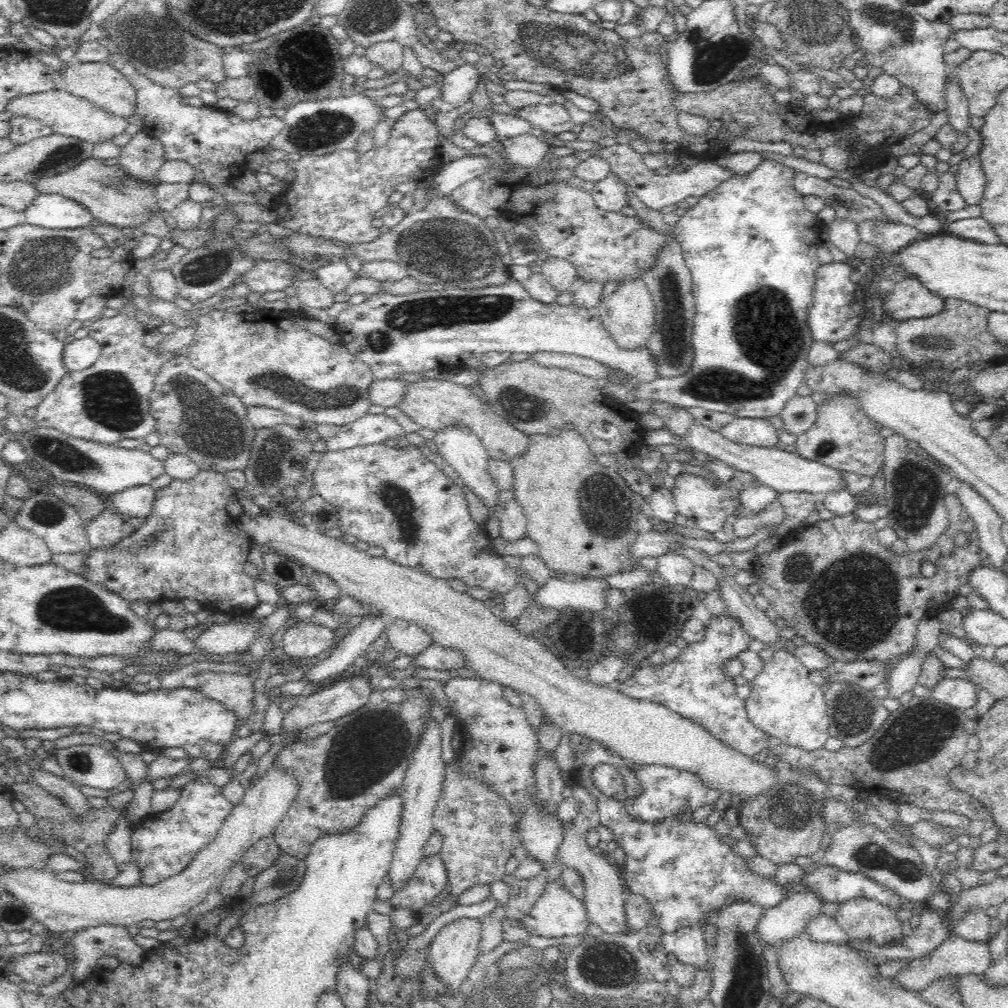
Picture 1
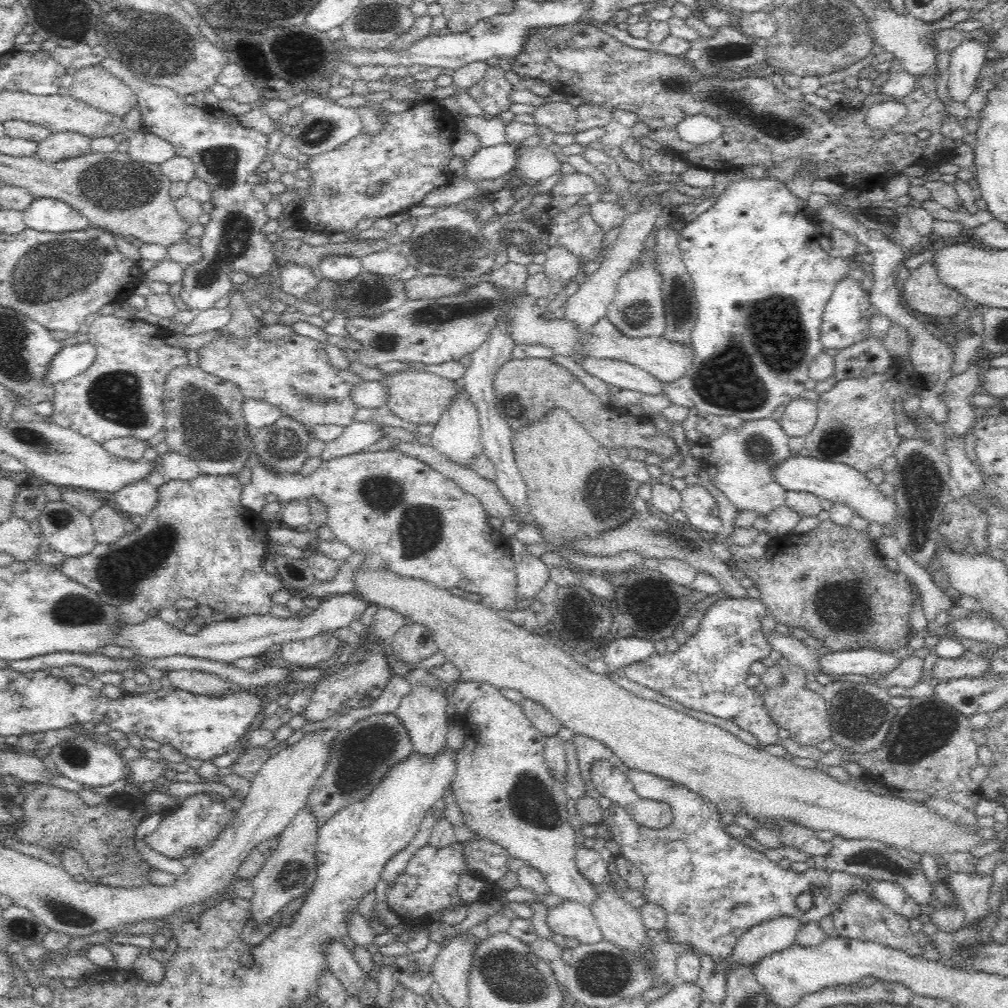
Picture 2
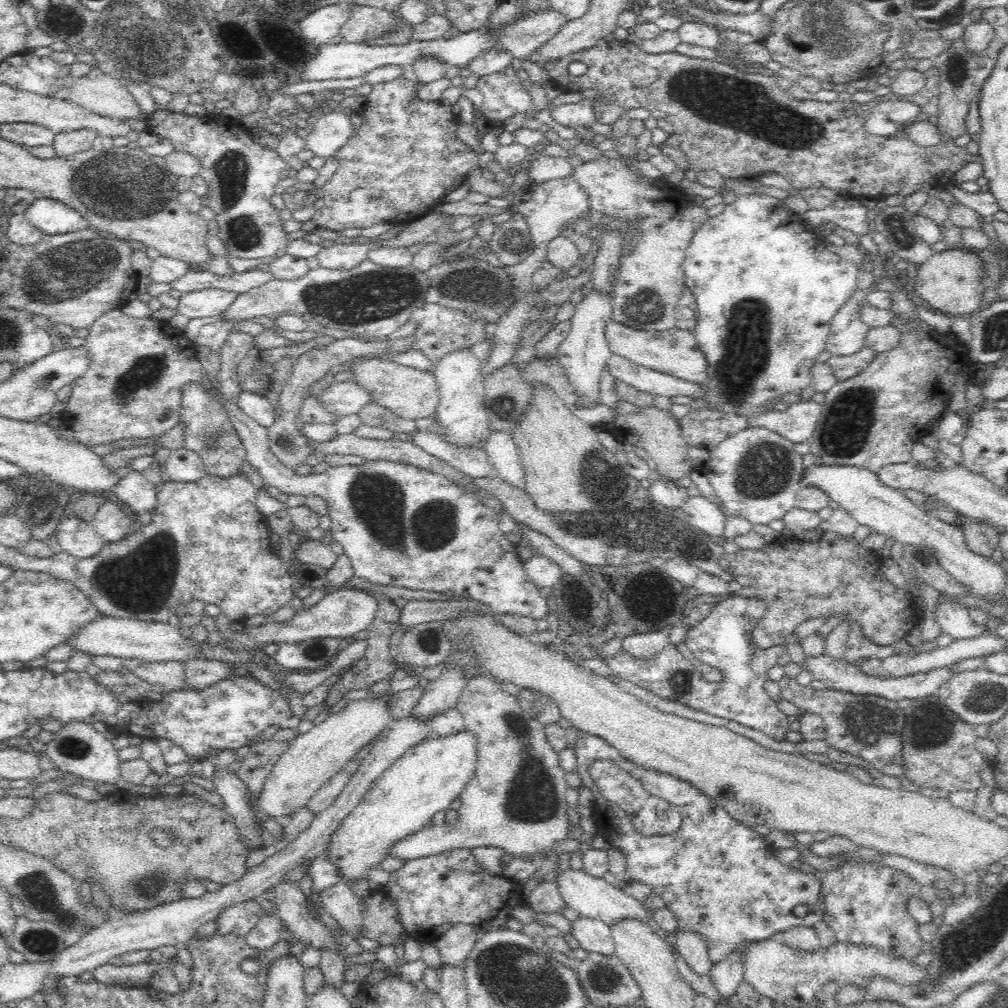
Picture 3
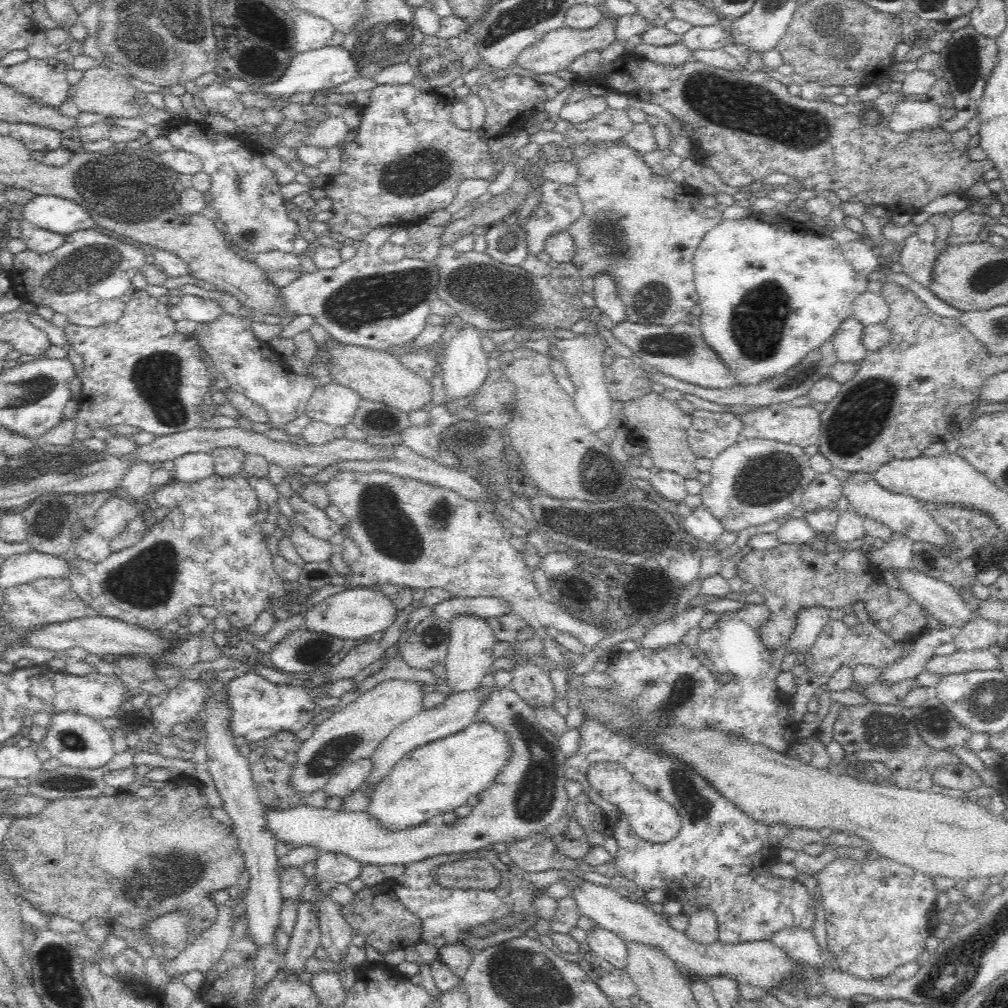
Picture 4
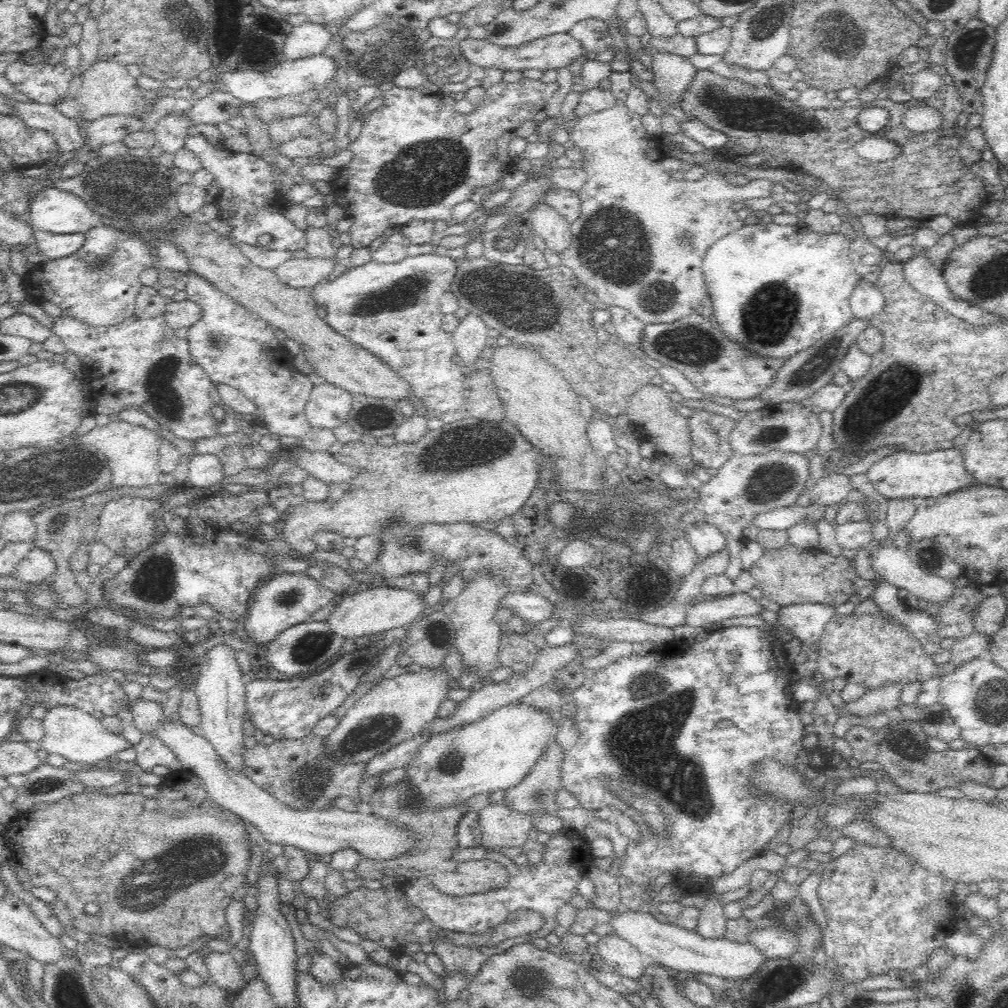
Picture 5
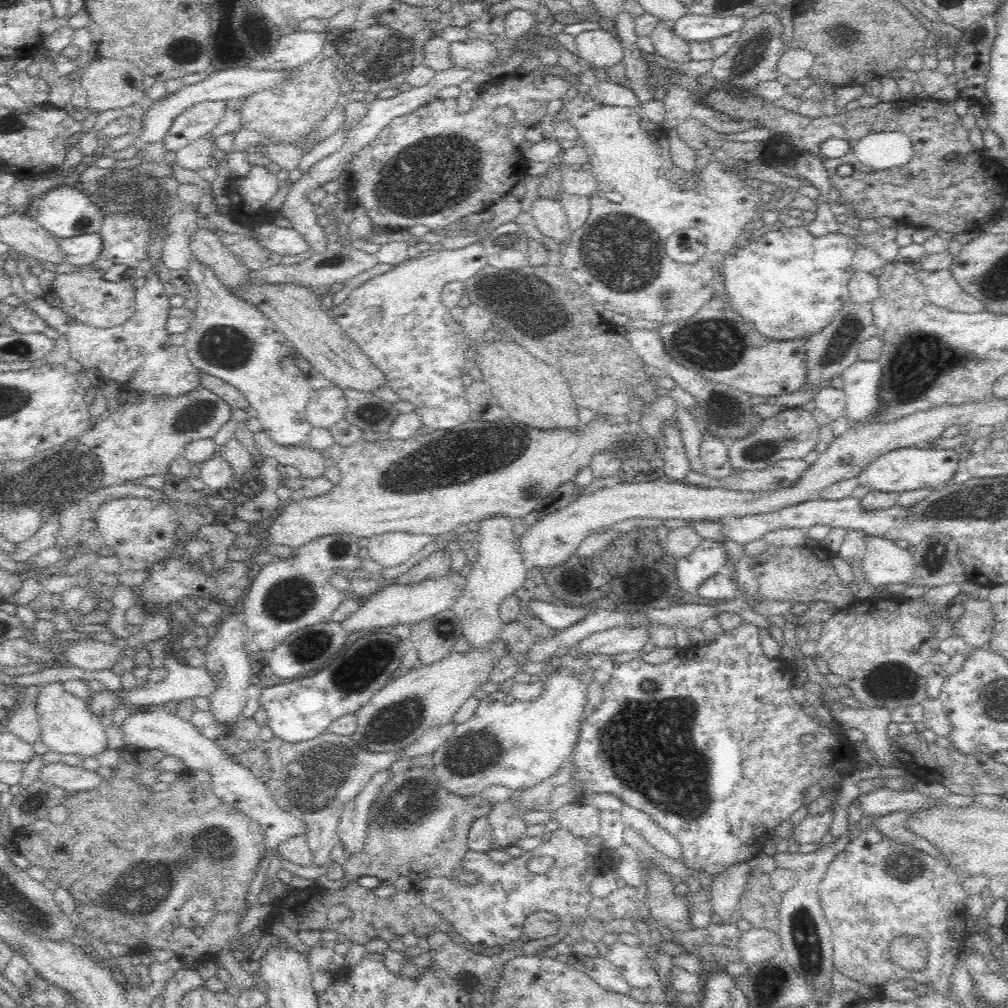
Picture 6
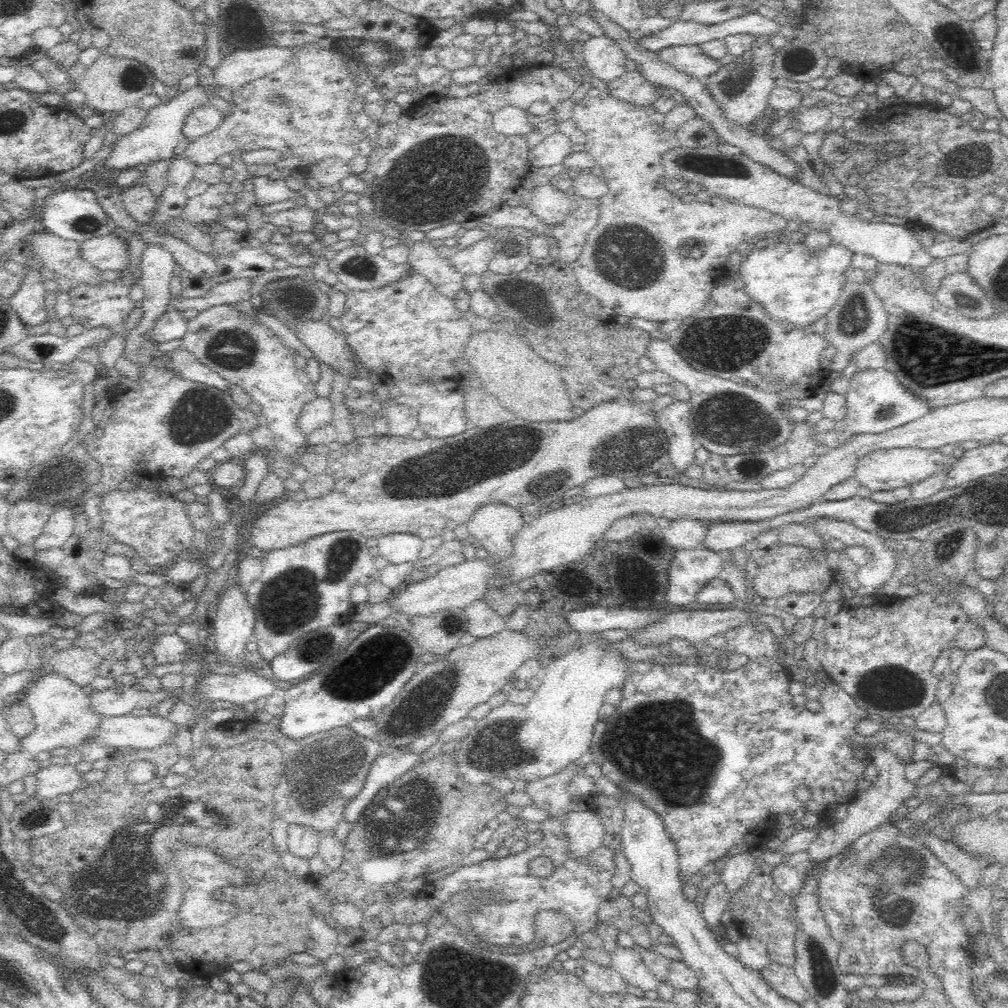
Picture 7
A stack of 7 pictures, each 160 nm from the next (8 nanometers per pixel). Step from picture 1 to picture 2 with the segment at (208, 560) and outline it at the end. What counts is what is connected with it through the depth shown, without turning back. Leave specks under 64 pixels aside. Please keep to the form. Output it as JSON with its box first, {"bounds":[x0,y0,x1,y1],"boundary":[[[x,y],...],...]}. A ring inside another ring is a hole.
{"bounds":[58,474,285,624],"boundary":[[[200,474],[196,478],[189,481],[181,480],[169,480],[165,481],[163,485],[157,487],[158,496],[156,506],[144,516],[144,521],[140,526],[136,526],[136,530],[125,538],[120,538],[112,544],[100,544],[98,543],[94,550],[90,551],[90,554],[74,558],[65,557],[58,565],[58,569],[62,571],[62,574],[72,579],[74,582],[82,583],[82,586],[94,591],[94,593],[100,595],[101,600],[108,606],[115,608],[116,619],[128,624],[138,624],[148,620],[150,615],[156,613],[158,616],[164,609],[175,608],[175,602],[182,599],[196,600],[196,602],[210,606],[216,613],[222,613],[227,616],[228,619],[237,619],[242,617],[249,617],[250,615],[264,615],[270,613],[271,608],[274,606],[272,596],[285,590],[285,586],[279,579],[277,574],[270,574],[264,569],[264,562],[266,560],[266,552],[268,552],[268,546],[270,539],[268,536],[269,526],[266,525],[262,516],[255,511],[246,508],[241,503],[241,494],[244,484],[235,477],[235,475],[228,476],[214,476],[209,474]]]}

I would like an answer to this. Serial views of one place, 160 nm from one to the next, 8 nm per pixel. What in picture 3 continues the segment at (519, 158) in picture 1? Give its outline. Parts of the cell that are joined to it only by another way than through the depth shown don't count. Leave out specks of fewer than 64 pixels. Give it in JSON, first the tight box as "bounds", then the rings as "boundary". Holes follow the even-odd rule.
{"bounds":[524,154,573,185],"boundary":[[[539,154],[536,160],[524,165],[529,170],[530,181],[533,185],[566,178],[573,174],[573,167],[569,162],[568,156],[551,157],[546,154]]]}

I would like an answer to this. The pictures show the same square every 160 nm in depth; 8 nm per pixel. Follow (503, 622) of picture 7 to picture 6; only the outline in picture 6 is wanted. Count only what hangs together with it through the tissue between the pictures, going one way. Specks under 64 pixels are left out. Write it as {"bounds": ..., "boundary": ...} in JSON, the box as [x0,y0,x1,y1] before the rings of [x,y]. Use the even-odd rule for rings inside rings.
{"bounds":[452,514,526,648],"boundary":[[[496,514],[478,522],[479,528],[474,533],[473,544],[478,548],[476,562],[467,575],[468,584],[462,596],[452,608],[462,625],[463,638],[473,648],[486,648],[496,638],[505,625],[499,617],[499,605],[503,600],[520,589],[526,578],[526,566],[517,549],[518,537],[514,533],[514,523],[510,516]]]}

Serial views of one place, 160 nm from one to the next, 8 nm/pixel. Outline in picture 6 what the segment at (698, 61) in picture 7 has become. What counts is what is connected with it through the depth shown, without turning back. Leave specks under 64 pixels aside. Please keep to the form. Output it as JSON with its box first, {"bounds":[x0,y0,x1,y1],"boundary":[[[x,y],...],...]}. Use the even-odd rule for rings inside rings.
{"bounds":[650,22,692,64],"boundary":[[[660,22],[650,36],[650,44],[656,54],[676,64],[688,64],[692,60],[689,43],[674,35],[670,24]]]}

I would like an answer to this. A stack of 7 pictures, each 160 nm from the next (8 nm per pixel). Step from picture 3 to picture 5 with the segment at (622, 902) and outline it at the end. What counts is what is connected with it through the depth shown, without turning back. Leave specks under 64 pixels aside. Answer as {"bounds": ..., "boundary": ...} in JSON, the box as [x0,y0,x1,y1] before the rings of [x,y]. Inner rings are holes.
{"bounds":[612,908,762,980],"boundary":[[[621,908],[612,916],[617,936],[625,939],[642,953],[652,965],[670,968],[684,976],[688,972],[703,972],[723,979],[743,980],[762,966],[762,953],[748,943],[736,943],[723,937],[709,938],[670,923],[659,923],[651,913]]]}

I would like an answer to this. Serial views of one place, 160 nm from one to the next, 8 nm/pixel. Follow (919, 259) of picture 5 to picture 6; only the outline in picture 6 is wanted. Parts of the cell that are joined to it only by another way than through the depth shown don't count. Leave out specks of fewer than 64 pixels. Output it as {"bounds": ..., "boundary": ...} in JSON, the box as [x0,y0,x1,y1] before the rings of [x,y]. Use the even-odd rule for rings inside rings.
{"bounds":[917,267,987,314],"boundary":[[[917,267],[917,277],[926,289],[929,302],[940,309],[967,314],[982,313],[987,311],[982,300],[974,298],[962,290],[958,281],[953,277],[950,268],[933,273]]]}

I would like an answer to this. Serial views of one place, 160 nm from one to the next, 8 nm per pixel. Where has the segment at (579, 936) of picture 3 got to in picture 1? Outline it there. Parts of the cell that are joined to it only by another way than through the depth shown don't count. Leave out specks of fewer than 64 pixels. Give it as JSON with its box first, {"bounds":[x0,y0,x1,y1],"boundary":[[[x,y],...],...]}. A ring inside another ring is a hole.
{"bounds":[521,883,591,939],"boundary":[[[556,883],[546,885],[543,895],[535,902],[529,914],[521,918],[521,922],[530,931],[532,937],[541,936],[554,939],[565,936],[588,936],[591,925],[583,900],[578,900],[571,892]]]}

